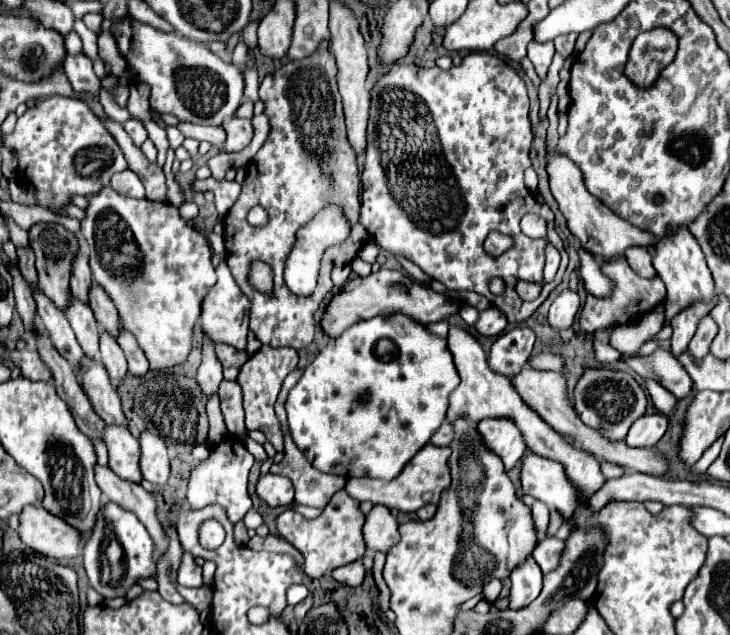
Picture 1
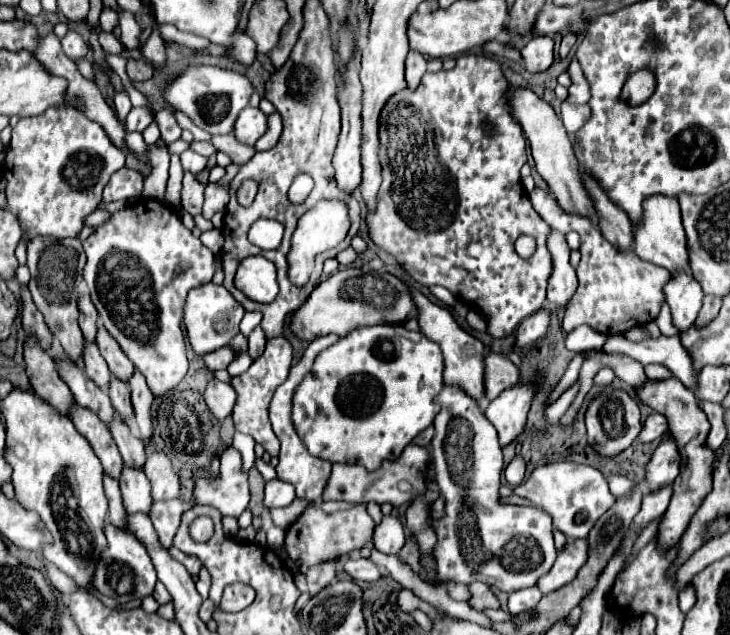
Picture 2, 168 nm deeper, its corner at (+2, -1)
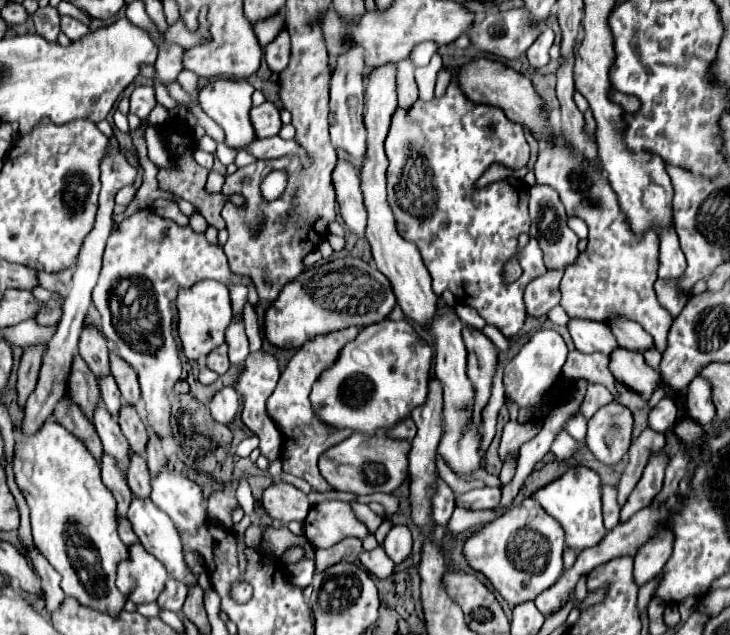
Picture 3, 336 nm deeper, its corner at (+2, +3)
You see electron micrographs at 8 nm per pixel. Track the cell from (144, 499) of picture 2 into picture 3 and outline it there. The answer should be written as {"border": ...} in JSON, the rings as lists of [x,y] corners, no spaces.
{"border":[[[133,497],[133,503],[131,503],[131,507],[129,507],[129,521],[131,521],[133,531],[135,531],[135,535],[139,537],[141,545],[143,545],[149,553],[153,553],[153,555],[165,565],[167,573],[169,573],[173,579],[185,583],[187,587],[197,585],[197,575],[193,575],[193,571],[191,571],[191,569],[187,567],[187,563],[185,563],[183,543],[181,543],[179,531],[175,529],[173,521],[171,521],[161,509],[157,509],[157,507],[151,503],[151,499],[137,499],[137,497]]]}

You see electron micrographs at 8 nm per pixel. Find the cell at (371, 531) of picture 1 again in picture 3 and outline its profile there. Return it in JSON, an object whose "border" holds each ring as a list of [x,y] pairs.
{"border":[[[405,525],[391,527],[389,535],[385,537],[383,549],[393,559],[393,563],[397,563],[397,565],[403,563],[405,559],[409,559],[411,549],[413,549],[413,537],[409,533],[409,527],[405,527]]]}

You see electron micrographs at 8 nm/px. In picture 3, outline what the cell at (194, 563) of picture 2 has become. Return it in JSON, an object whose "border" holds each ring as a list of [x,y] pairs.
{"border":[[[119,519],[119,535],[121,539],[127,543],[127,545],[133,545],[133,543],[139,543],[139,539],[135,537],[133,529],[131,529],[131,523],[127,519]]]}

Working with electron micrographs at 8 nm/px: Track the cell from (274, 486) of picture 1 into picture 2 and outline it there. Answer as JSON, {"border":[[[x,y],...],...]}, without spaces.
{"border":[[[271,479],[265,483],[265,507],[287,507],[295,499],[295,489],[291,483],[285,483],[281,479]]]}

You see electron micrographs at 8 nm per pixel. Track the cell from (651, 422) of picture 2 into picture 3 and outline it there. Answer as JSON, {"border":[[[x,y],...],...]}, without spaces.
{"border":[[[665,397],[663,401],[659,401],[659,405],[655,409],[651,409],[649,413],[649,427],[663,433],[667,431],[671,425],[675,425],[677,419],[677,403],[671,397]]]}

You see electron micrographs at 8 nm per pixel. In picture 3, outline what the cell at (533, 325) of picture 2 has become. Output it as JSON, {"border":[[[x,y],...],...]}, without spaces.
{"border":[[[547,269],[541,277],[531,281],[525,289],[525,305],[527,313],[533,317],[547,315],[549,309],[559,305],[561,293],[559,293],[559,281],[563,277],[561,269]]]}

